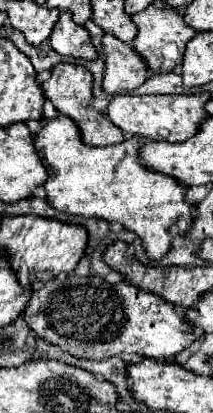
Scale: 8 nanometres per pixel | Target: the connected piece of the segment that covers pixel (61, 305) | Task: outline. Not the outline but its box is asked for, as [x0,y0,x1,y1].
[23,276,197,360]

